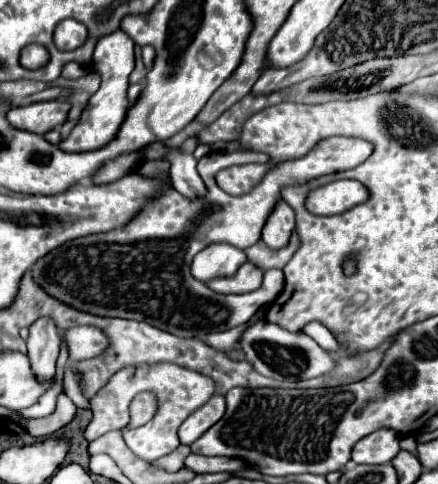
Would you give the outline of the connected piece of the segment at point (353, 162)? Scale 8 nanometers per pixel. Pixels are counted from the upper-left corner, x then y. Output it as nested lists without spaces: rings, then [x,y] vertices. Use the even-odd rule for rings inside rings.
[[[329,137],[321,139],[309,155],[301,159],[275,163],[259,185],[251,193],[241,197],[231,197],[215,183],[215,175],[231,165],[245,163],[271,163],[269,155],[245,151],[245,153],[219,153],[211,151],[199,161],[199,175],[207,185],[207,201],[187,201],[175,189],[165,191],[159,199],[151,201],[131,223],[125,227],[103,233],[89,235],[83,239],[69,241],[57,251],[47,253],[33,267],[35,281],[49,291],[49,295],[61,299],[63,303],[107,317],[123,317],[135,321],[147,321],[153,327],[169,331],[177,337],[205,337],[213,331],[227,331],[247,323],[255,311],[275,301],[284,287],[282,269],[271,269],[264,273],[263,285],[255,291],[241,295],[221,295],[211,291],[203,281],[189,275],[189,263],[197,251],[209,243],[225,241],[237,249],[247,249],[261,239],[261,229],[267,217],[281,201],[281,191],[285,187],[307,183],[315,177],[353,169],[363,163],[373,151],[373,145],[359,137]],[[141,241],[165,243],[159,247],[99,247],[99,245],[131,245]]]

